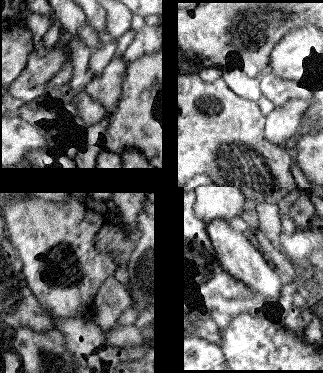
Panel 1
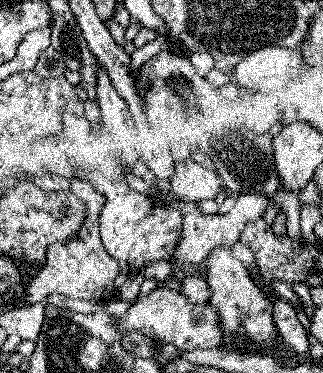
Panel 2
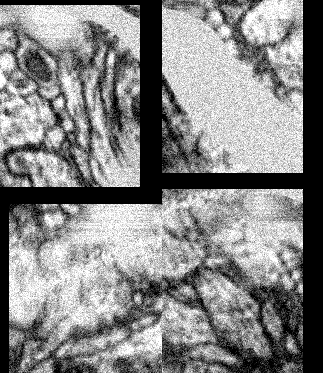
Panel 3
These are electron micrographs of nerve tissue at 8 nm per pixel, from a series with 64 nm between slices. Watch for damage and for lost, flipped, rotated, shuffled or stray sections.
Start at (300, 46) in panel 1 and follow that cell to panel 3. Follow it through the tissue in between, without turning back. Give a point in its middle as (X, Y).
(267, 23)

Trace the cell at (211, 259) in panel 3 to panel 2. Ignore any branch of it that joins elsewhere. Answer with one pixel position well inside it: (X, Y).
(242, 253)

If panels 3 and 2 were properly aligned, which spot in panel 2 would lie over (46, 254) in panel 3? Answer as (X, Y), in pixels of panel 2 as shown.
(59, 209)

